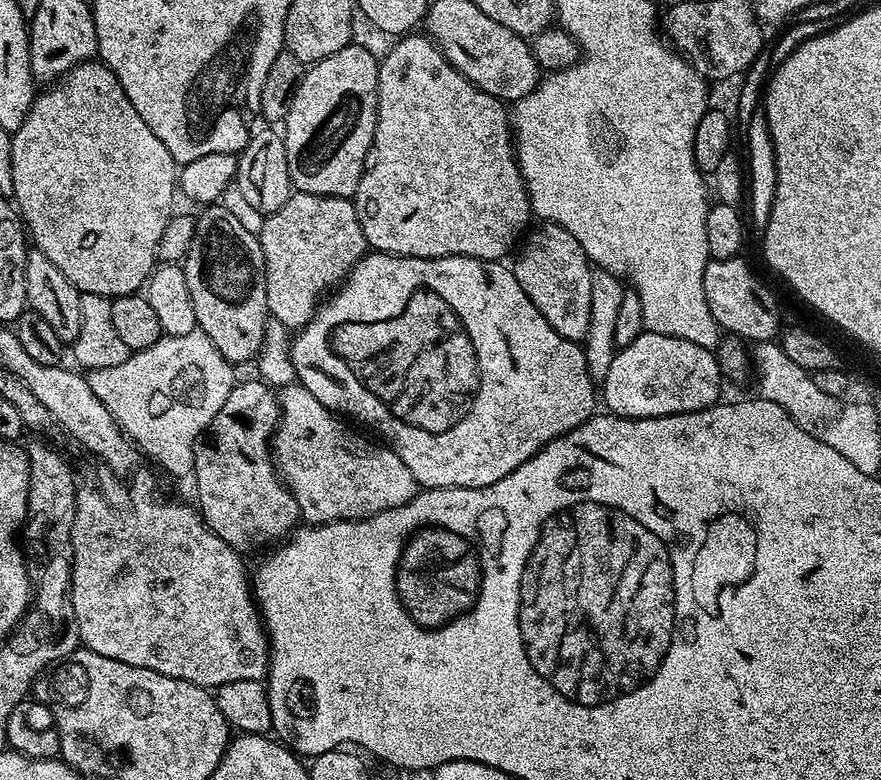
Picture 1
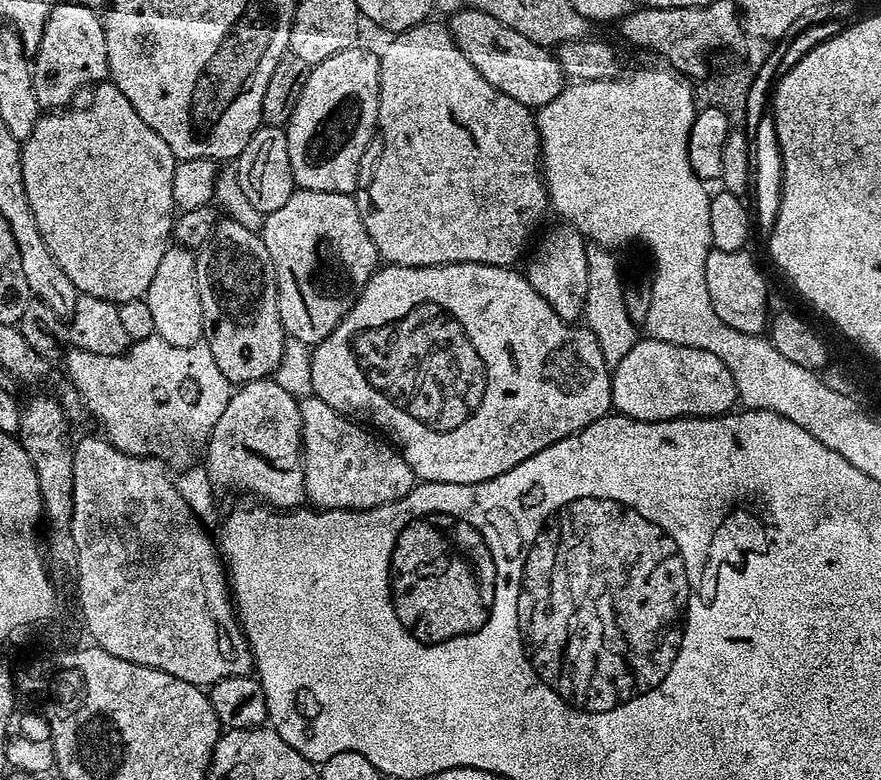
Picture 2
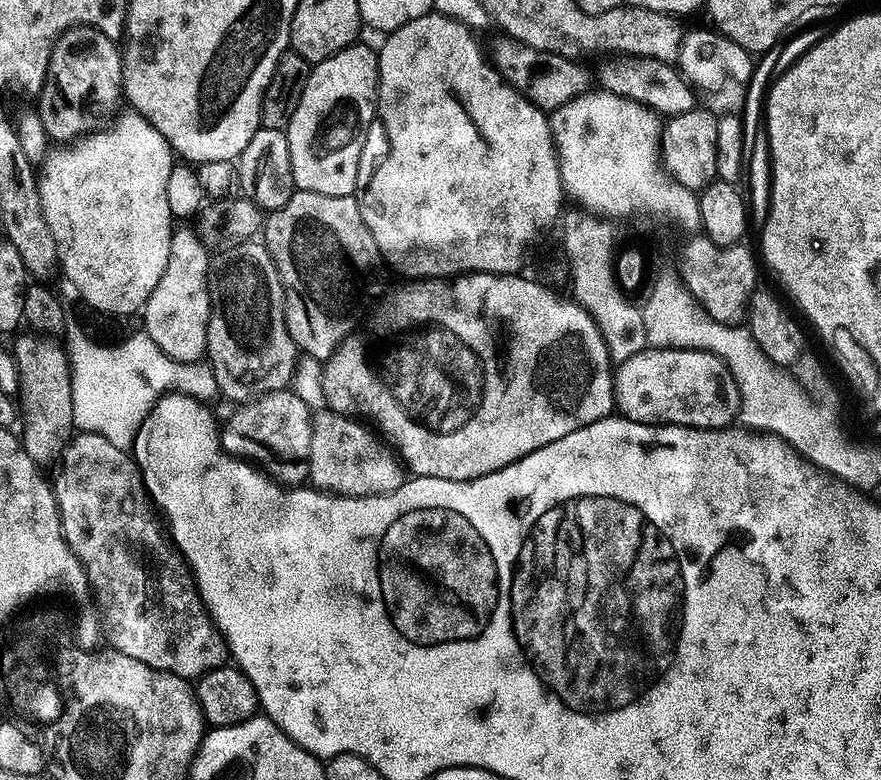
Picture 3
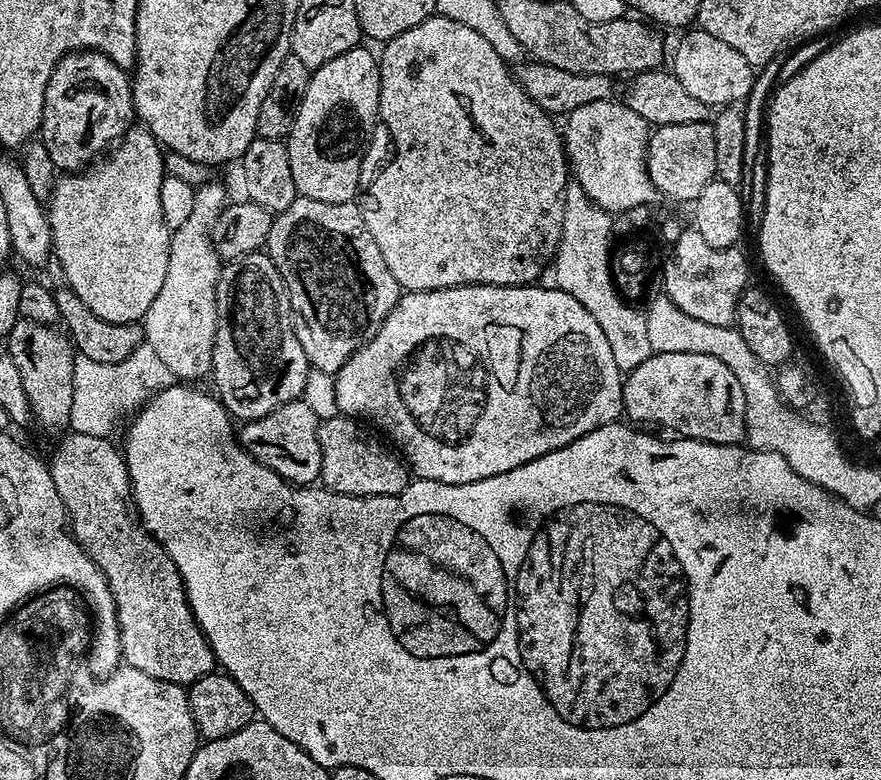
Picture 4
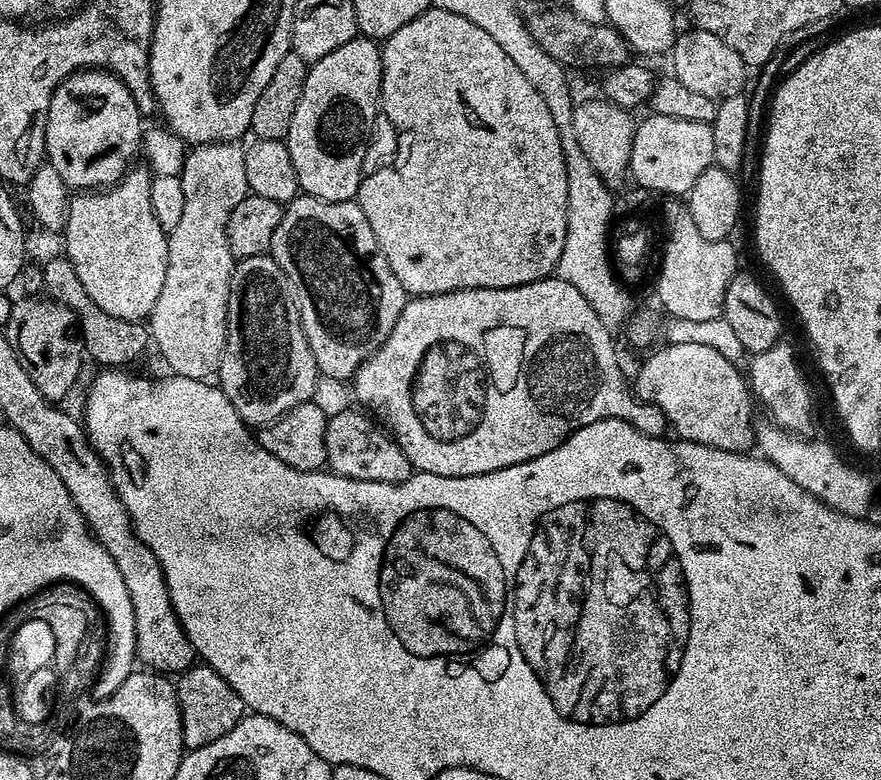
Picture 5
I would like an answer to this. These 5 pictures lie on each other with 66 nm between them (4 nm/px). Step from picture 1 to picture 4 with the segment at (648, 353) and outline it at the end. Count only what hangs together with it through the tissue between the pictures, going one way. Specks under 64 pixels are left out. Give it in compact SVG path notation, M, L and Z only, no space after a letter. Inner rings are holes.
M657 352L629 371L623 377L623 382L624 411L629 421L649 420L652 424L665 424L668 428L677 428L680 431L677 433L681 437L695 440L727 443L740 442L745 439L746 398L742 394L742 385L738 383L738 378L734 378L734 373L731 372L730 366L726 366L726 362L718 362L718 358L714 358L710 354Z

